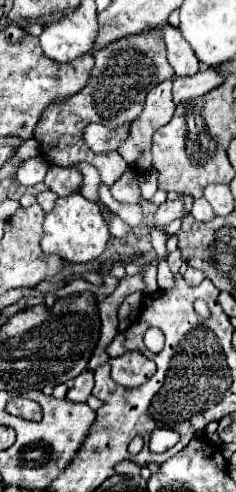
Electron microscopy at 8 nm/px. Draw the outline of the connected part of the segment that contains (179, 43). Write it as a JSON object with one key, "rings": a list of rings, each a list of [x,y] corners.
{"rings":[[[170,24],[158,28],[168,48],[168,62],[176,70],[176,76],[192,76],[200,70],[200,62],[190,48],[190,44],[182,38],[182,32]]]}

